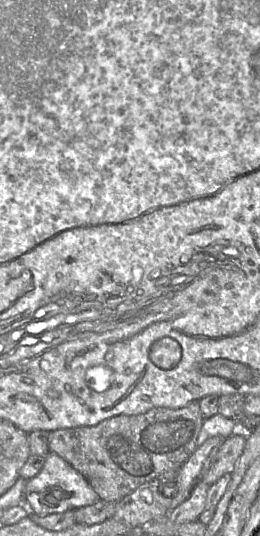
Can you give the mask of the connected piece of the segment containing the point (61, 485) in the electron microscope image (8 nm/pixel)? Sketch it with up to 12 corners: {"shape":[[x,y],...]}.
{"shape":[[55,453],[27,480],[25,505],[41,517],[100,500]]}

